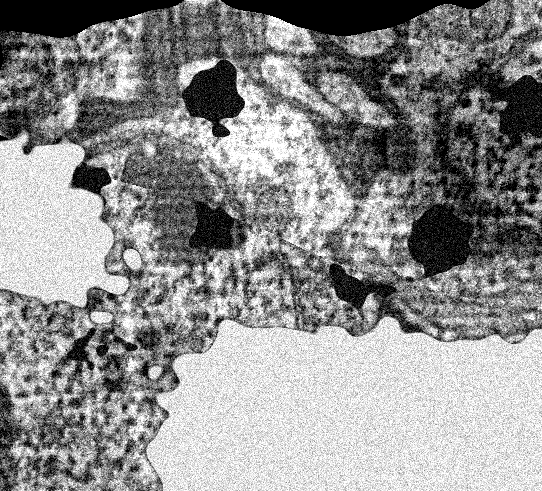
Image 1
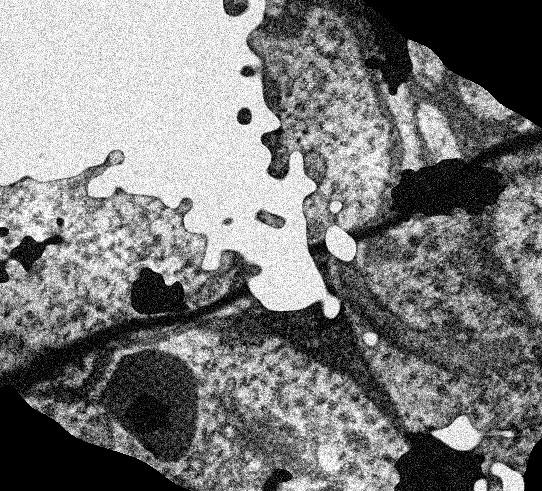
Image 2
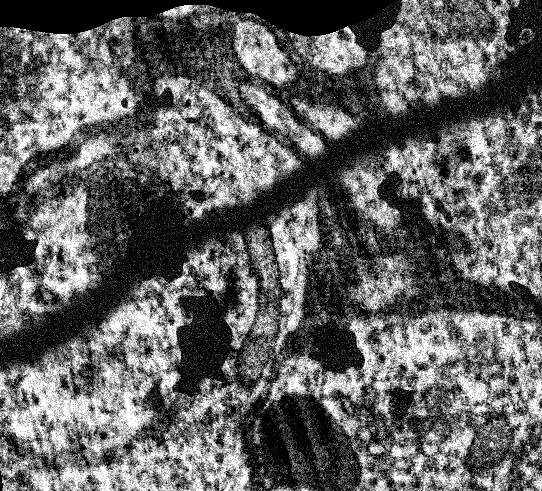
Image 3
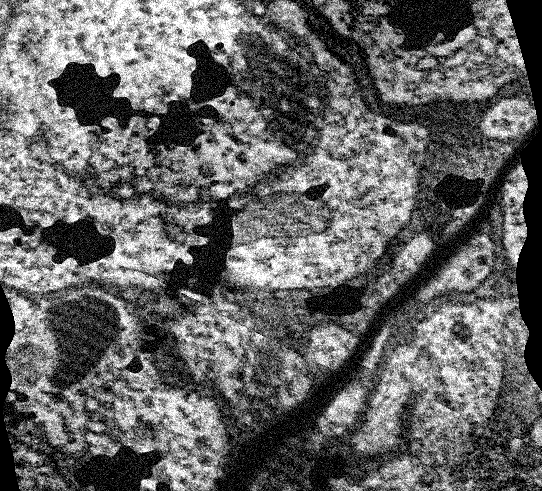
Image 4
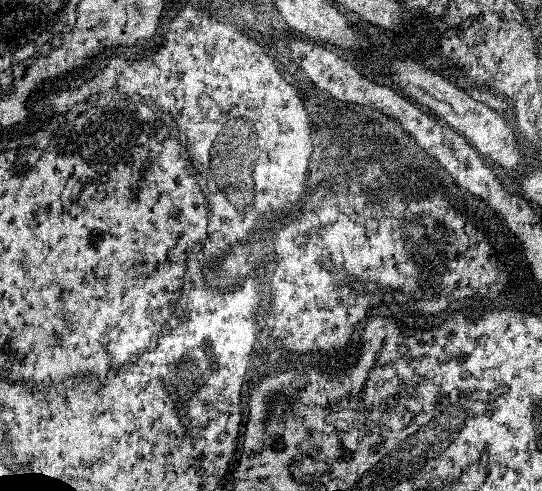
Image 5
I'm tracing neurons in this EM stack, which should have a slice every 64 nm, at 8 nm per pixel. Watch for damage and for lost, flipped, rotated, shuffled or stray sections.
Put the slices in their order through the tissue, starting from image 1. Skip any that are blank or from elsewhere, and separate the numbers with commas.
1, 2, 3, 4, 5

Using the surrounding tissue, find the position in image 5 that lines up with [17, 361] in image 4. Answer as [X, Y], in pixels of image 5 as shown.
[300, 478]

